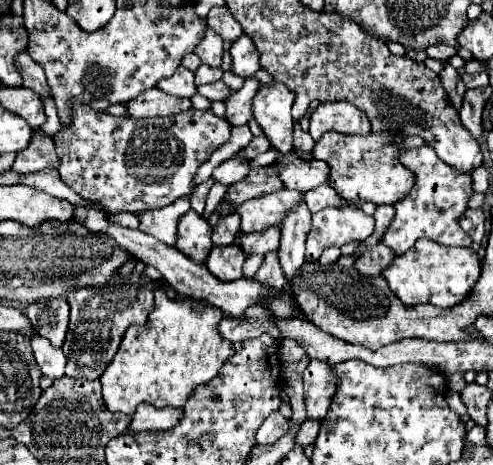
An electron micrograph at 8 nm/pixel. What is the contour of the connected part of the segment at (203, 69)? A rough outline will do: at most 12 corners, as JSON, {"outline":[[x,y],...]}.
{"outline":[[200,65],[196,75],[196,85],[218,81],[222,69]]}

